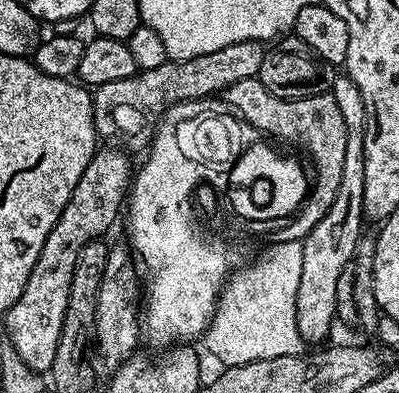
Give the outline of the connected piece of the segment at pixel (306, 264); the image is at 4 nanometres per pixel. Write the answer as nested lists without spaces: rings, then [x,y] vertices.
[[[346,77],[336,78],[333,94],[337,105],[341,105],[341,117],[345,117],[347,126],[347,164],[341,177],[341,189],[337,189],[337,197],[333,205],[329,205],[329,213],[313,225],[308,235],[302,236],[303,256],[301,257],[301,285],[297,285],[297,329],[304,341],[311,345],[319,345],[331,331],[331,322],[337,316],[337,277],[348,270],[355,258],[355,246],[364,230],[365,216],[365,157],[363,156],[363,134],[367,128],[365,101],[361,101],[361,89],[353,85]]]

